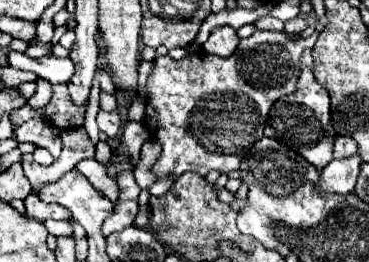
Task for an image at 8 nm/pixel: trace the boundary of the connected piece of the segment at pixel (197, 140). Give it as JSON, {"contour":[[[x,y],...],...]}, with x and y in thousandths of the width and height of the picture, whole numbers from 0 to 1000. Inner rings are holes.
{"contour":[[[691,118],[680,141],[653,149],[642,195],[626,218],[593,218],[566,202],[518,202],[501,225],[458,225],[458,210],[420,218],[420,256],[398,309],[398,447],[393,469],[420,531],[436,546],[442,576],[425,622],[415,630],[415,660],[425,683],[453,676],[458,660],[485,676],[501,653],[528,653],[539,668],[561,668],[566,653],[626,660],[648,645],[648,622],[621,622],[621,599],[659,599],[696,531],[713,523],[713,485],[724,431],[751,370],[767,355],[794,355],[810,294],[810,225],[832,179],[848,179],[864,122],[851,122],[832,149],[778,149],[772,126],[751,118]]]}

